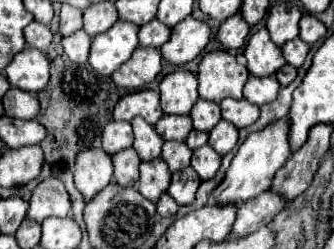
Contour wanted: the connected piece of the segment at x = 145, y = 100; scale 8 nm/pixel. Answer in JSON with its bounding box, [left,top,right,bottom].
[113,90,163,126]

